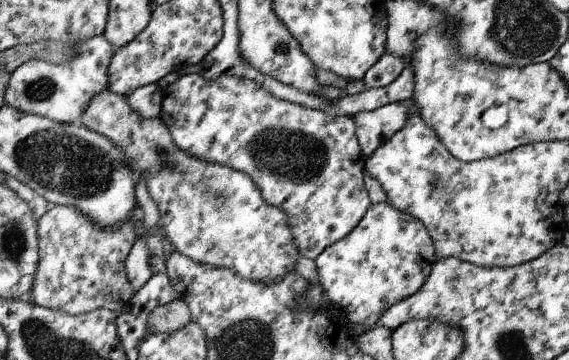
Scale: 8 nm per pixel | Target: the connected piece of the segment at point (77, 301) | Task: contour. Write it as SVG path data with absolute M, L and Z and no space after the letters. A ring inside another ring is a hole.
M53 205L39 220L39 269L31 292L40 306L69 315L96 309L120 312L130 300L131 286L124 274L125 258L138 237L139 223L128 220L117 229L96 227L74 207Z

